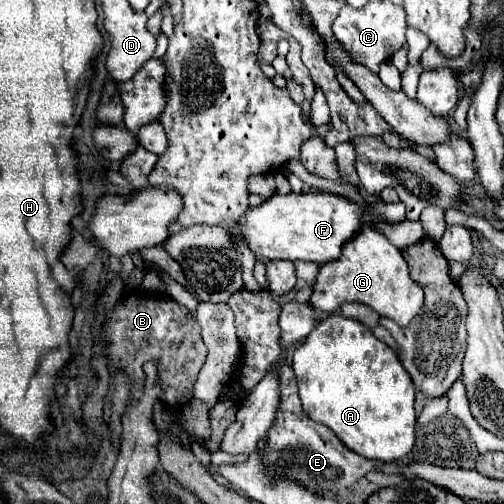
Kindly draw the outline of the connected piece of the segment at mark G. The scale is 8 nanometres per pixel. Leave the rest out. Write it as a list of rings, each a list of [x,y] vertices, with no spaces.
[[[361,231],[355,241],[345,245],[341,257],[321,267],[317,283],[313,285],[311,305],[317,311],[335,313],[345,303],[361,303],[375,309],[381,317],[393,319],[399,327],[407,327],[423,307],[425,293],[409,275],[409,265],[401,251],[389,243],[389,239],[375,231]]]

